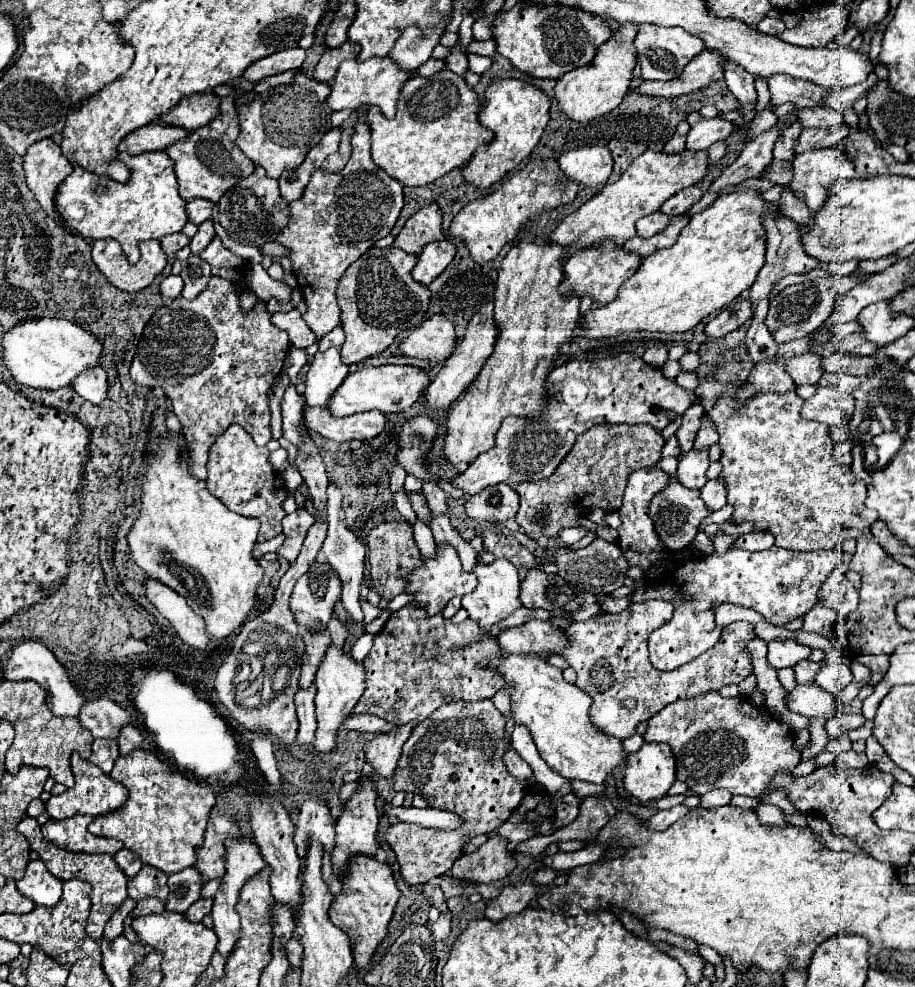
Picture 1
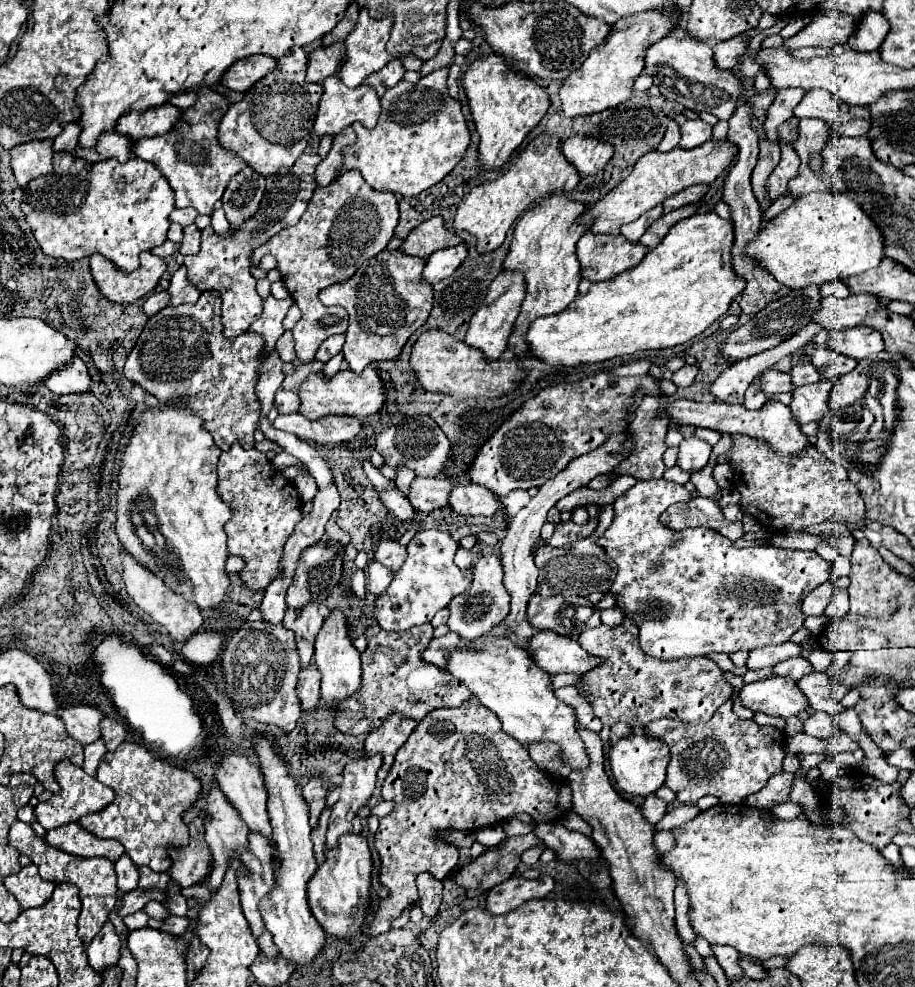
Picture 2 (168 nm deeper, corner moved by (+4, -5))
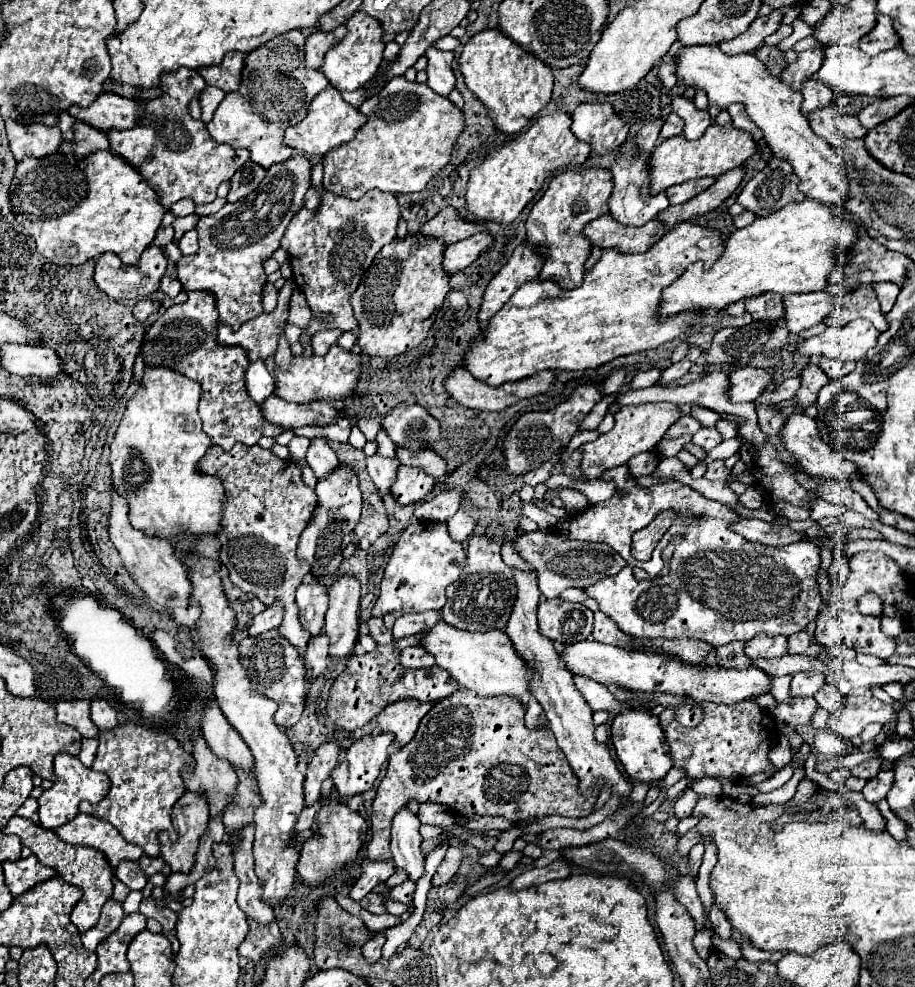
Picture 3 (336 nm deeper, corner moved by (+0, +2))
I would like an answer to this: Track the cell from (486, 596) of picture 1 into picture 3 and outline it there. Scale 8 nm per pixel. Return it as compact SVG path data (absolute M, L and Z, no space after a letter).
M471 536L467 546L467 564L463 576L447 588L447 604L441 614L443 620L455 628L469 632L505 630L515 604L513 570L501 560L501 542L487 536Z

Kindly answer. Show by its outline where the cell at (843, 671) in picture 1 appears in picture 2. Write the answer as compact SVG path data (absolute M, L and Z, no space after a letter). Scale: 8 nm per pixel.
M809 673L803 679L797 681L799 689L807 695L809 705L813 705L815 711L827 711L831 715L839 713L841 707L831 699L831 691L833 691L833 681L827 673Z

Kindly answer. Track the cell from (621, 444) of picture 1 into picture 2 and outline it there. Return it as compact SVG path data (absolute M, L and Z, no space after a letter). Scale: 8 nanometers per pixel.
M647 395L641 405L637 407L635 411L635 419L631 421L631 425L627 427L627 437L633 439L635 447L633 451L619 463L619 467L615 467L611 473L607 475L599 475L595 477L587 489L607 489L619 475L633 475L637 479L659 479L663 477L663 471L665 471L665 463L663 463L663 453L665 453L665 435L667 435L667 429L669 429L669 419L657 419L657 409L661 407L665 399L657 399L657 397L651 397Z

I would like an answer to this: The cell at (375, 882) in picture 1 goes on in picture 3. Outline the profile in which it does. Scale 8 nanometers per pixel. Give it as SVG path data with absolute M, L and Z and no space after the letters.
M323 796L313 828L315 828L315 836L311 836L301 844L301 854L297 864L297 874L303 878L307 886L317 886L333 878L335 870L355 860L359 848L363 846L361 836L367 832L367 822L357 812L349 810L343 802L339 802L335 796Z

